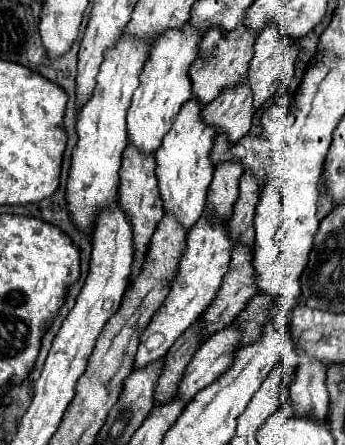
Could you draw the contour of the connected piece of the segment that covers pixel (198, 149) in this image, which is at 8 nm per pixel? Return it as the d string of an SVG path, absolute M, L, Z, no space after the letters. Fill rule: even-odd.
M190 99L174 119L172 129L166 133L160 151L156 151L156 179L158 179L158 191L162 199L164 213L170 213L176 217L176 221L188 231L196 225L196 219L200 219L204 205L206 205L206 193L212 181L212 161L210 151L214 145L216 131L202 123L200 119L200 103L196 99Z

